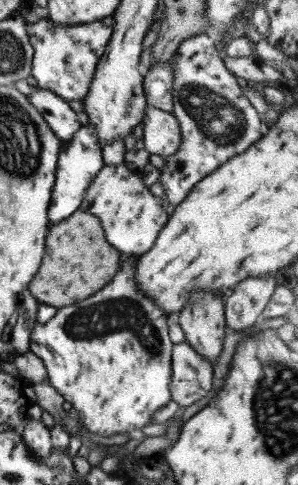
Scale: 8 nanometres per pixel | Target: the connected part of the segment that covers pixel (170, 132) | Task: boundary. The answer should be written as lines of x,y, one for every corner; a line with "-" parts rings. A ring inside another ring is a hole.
145,106
142,123
142,144
148,154
168,156
180,146
180,129
172,112

